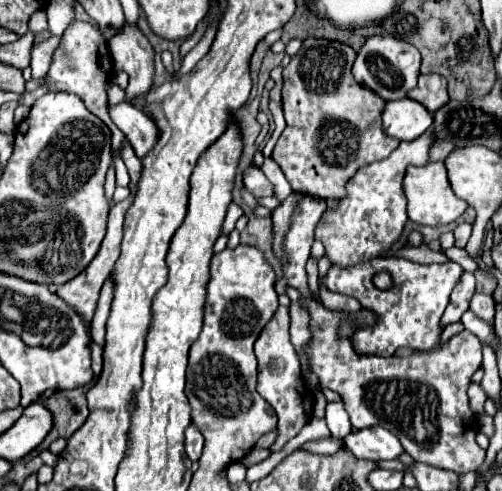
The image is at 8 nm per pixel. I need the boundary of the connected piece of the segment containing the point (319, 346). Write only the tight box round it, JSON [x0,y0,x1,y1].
[282,195,486,475]

